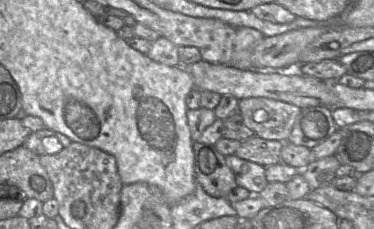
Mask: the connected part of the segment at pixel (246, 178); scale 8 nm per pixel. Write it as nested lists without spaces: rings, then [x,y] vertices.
[[[236,155],[225,156],[228,166],[235,175],[236,184],[246,188],[251,195],[258,195],[268,184],[265,167],[239,158]]]

